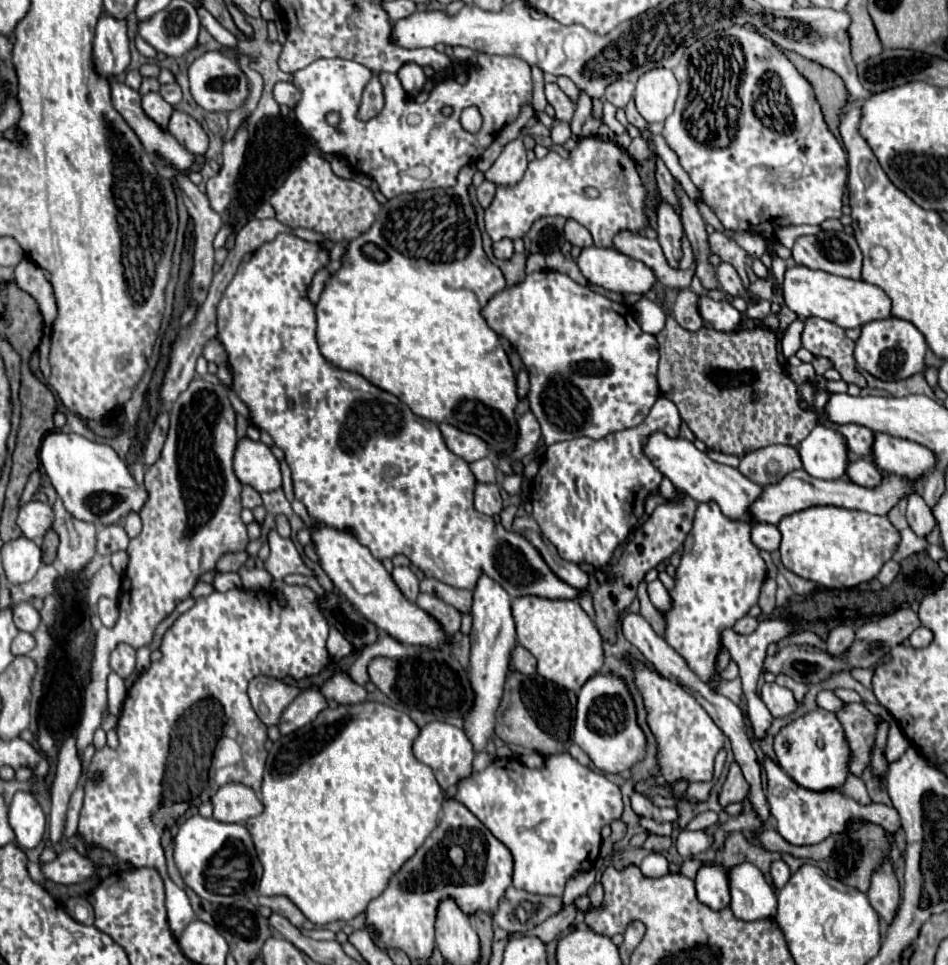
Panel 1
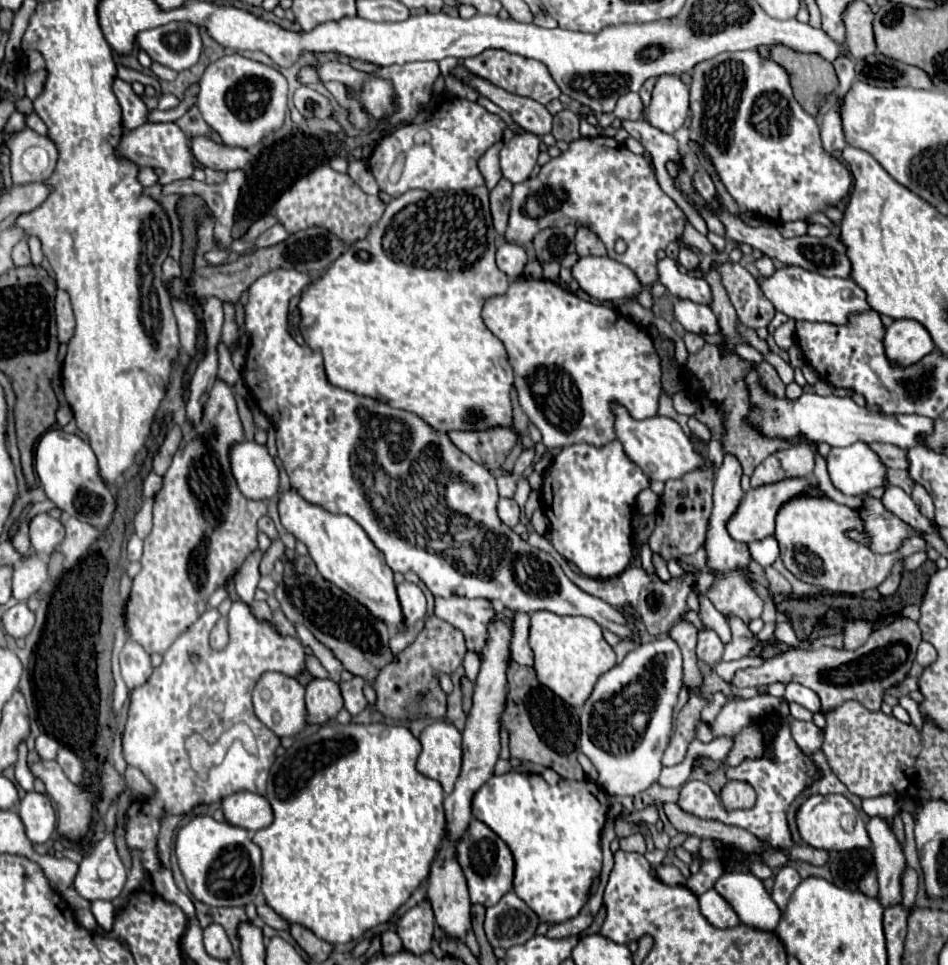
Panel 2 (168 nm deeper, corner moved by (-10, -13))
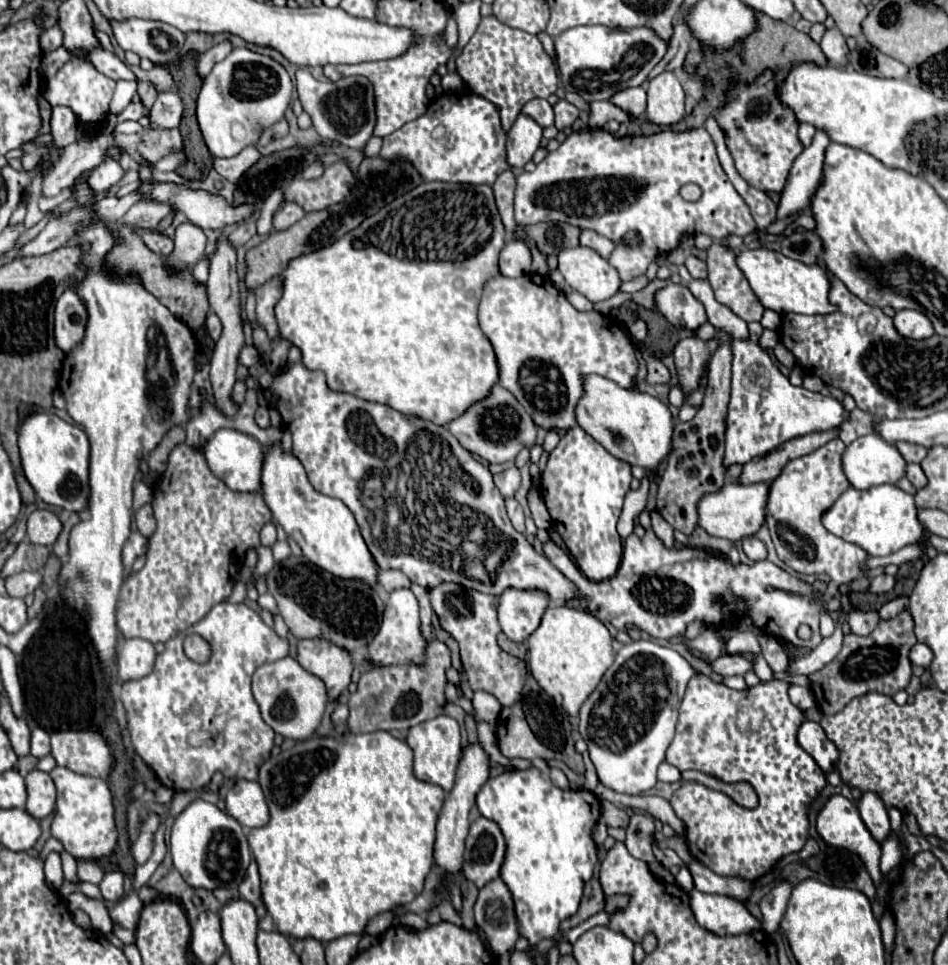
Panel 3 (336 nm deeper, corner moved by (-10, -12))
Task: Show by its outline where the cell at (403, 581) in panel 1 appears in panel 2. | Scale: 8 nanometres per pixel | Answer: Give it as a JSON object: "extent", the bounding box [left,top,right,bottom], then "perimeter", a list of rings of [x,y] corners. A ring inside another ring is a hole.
{"extent":[397,582,427,624],"perimeter":[[[411,582],[399,584],[397,596],[399,596],[399,604],[401,604],[405,624],[415,624],[417,620],[425,618],[425,610],[427,610],[425,596],[415,584],[411,584]]]}

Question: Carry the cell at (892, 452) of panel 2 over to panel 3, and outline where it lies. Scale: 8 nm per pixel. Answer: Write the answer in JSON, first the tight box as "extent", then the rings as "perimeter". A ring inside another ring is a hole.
{"extent":[895,441,927,463],"perimeter":[[[899,441],[895,443],[897,451],[901,453],[901,457],[907,461],[907,463],[921,463],[927,455],[927,449],[921,447],[921,445],[913,445],[913,443],[905,443],[905,441]]]}

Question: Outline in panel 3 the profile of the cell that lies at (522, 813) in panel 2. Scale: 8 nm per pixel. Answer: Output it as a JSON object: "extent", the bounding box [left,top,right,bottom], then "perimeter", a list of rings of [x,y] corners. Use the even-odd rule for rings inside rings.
{"extent":[477,767,601,945],"perimeter":[[[529,767],[525,771],[507,771],[499,777],[491,777],[483,787],[481,791],[477,793],[477,809],[483,817],[495,821],[499,825],[499,829],[503,831],[505,835],[505,843],[507,843],[507,853],[505,853],[505,861],[503,861],[503,867],[501,867],[501,879],[505,881],[505,885],[509,887],[509,891],[513,893],[513,901],[515,901],[515,909],[517,909],[517,919],[519,919],[519,933],[525,935],[529,939],[531,945],[535,945],[537,941],[541,939],[547,939],[547,937],[555,937],[559,933],[559,923],[567,917],[571,917],[573,913],[577,913],[577,907],[579,907],[579,901],[583,897],[583,887],[585,883],[591,879],[593,875],[593,869],[595,869],[595,863],[597,863],[597,847],[595,847],[595,841],[591,839],[591,831],[601,815],[601,803],[599,799],[591,793],[591,791],[573,791],[573,789],[567,789],[567,791],[561,791],[559,787],[555,787],[551,781],[549,781],[549,775],[545,775],[541,769],[535,769],[535,767]]]}

